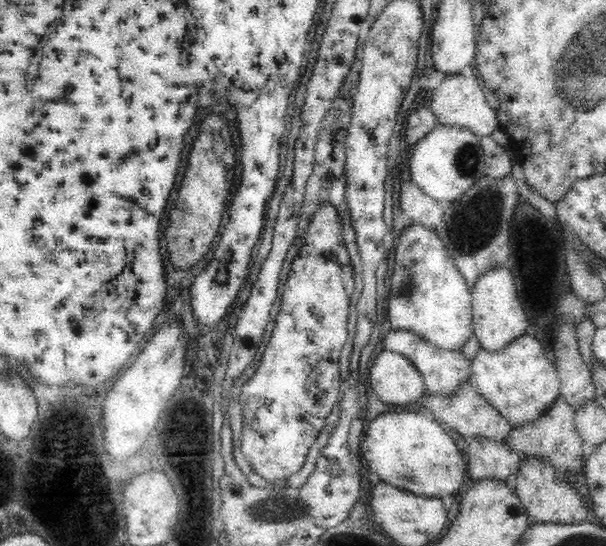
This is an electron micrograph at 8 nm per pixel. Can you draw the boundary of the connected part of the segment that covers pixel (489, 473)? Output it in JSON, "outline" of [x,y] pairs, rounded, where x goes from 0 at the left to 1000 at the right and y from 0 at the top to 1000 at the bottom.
{"outline":[[[782,802],[774,808],[772,877],[779,885],[797,875],[845,879],[858,855],[860,839],[861,833],[835,808],[812,810],[805,802]]]}

